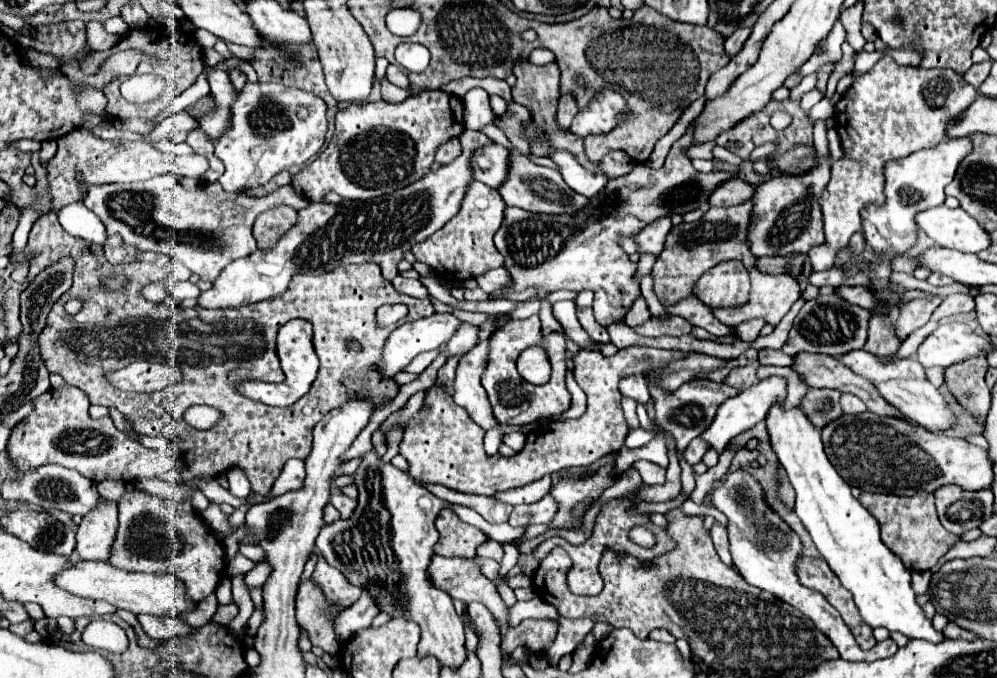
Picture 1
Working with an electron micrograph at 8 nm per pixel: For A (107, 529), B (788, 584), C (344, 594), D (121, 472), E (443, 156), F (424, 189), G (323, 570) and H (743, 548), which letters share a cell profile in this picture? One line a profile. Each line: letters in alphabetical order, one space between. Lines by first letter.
A
B H
C G
D
E
F

